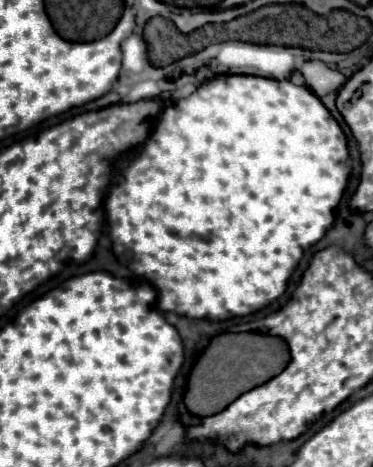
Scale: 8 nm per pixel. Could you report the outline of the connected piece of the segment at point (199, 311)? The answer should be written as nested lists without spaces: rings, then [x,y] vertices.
[[[222,75],[214,81],[200,85],[190,97],[180,99],[162,111],[162,119],[154,127],[144,149],[138,149],[136,157],[122,171],[124,179],[112,187],[104,209],[110,223],[114,253],[128,265],[132,273],[156,287],[160,311],[174,311],[184,317],[206,321],[224,321],[230,317],[244,317],[256,313],[286,291],[288,279],[298,267],[304,249],[320,241],[324,233],[332,227],[334,211],[344,195],[350,171],[352,169],[348,165],[346,135],[340,129],[338,121],[308,87],[294,85],[288,79],[276,81],[252,75]]]

